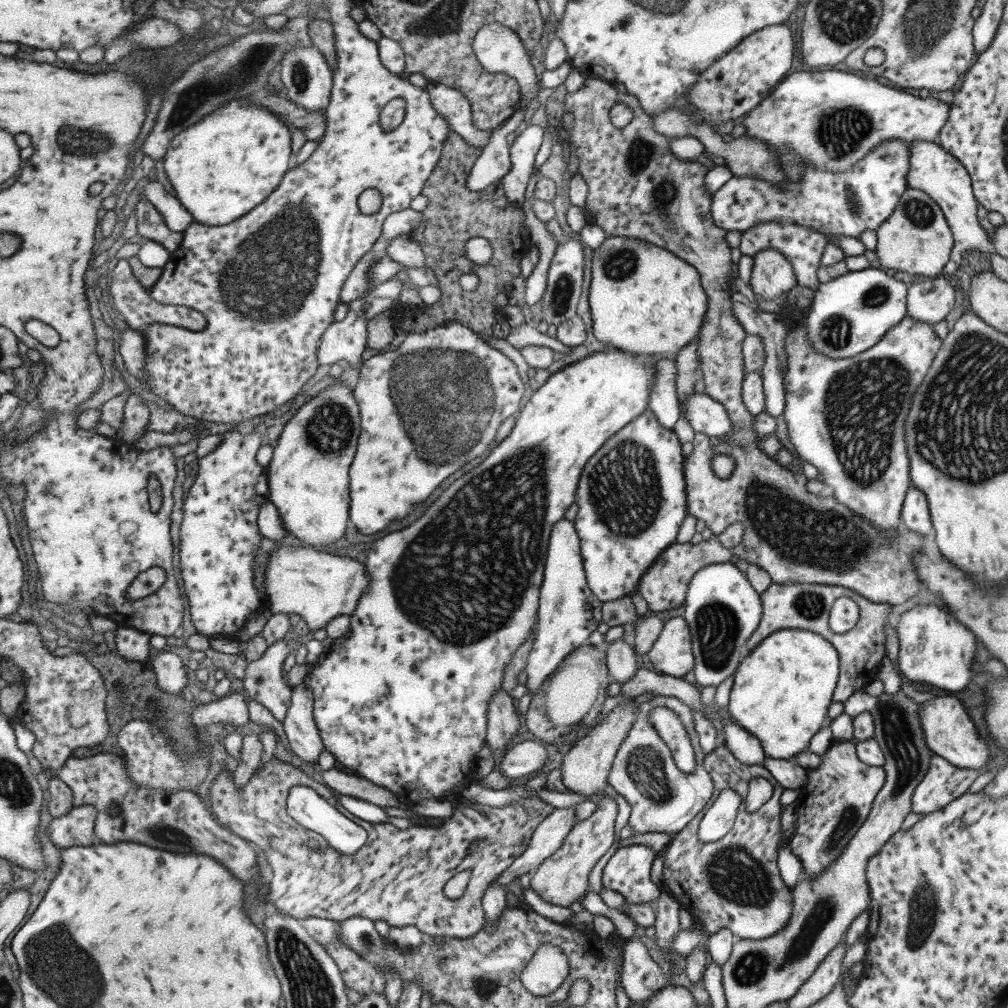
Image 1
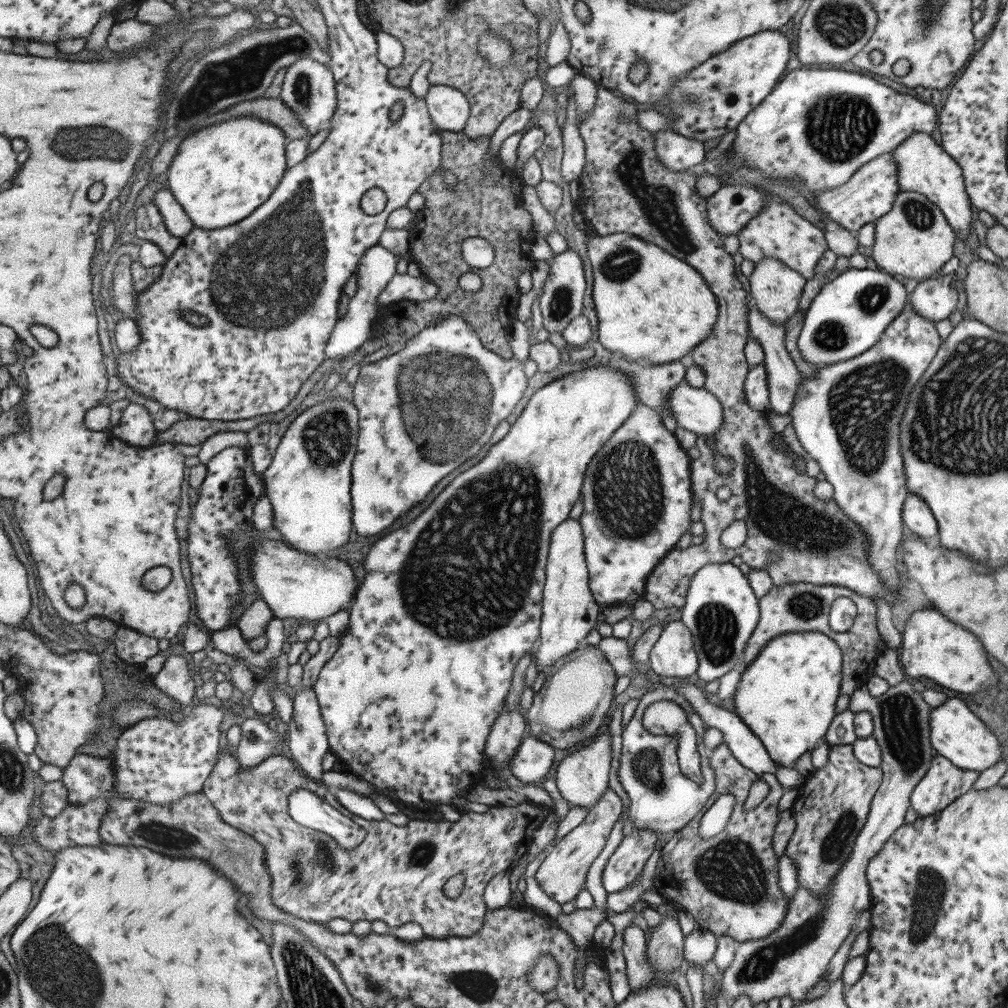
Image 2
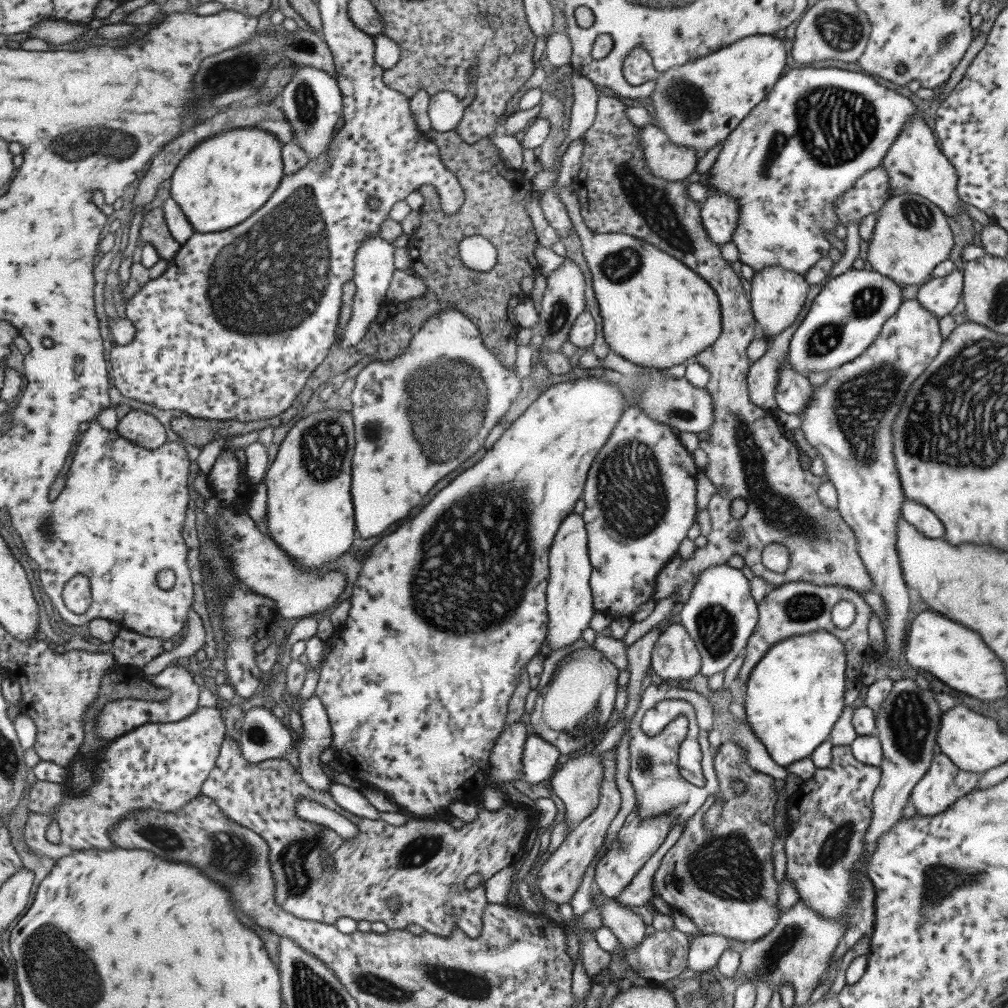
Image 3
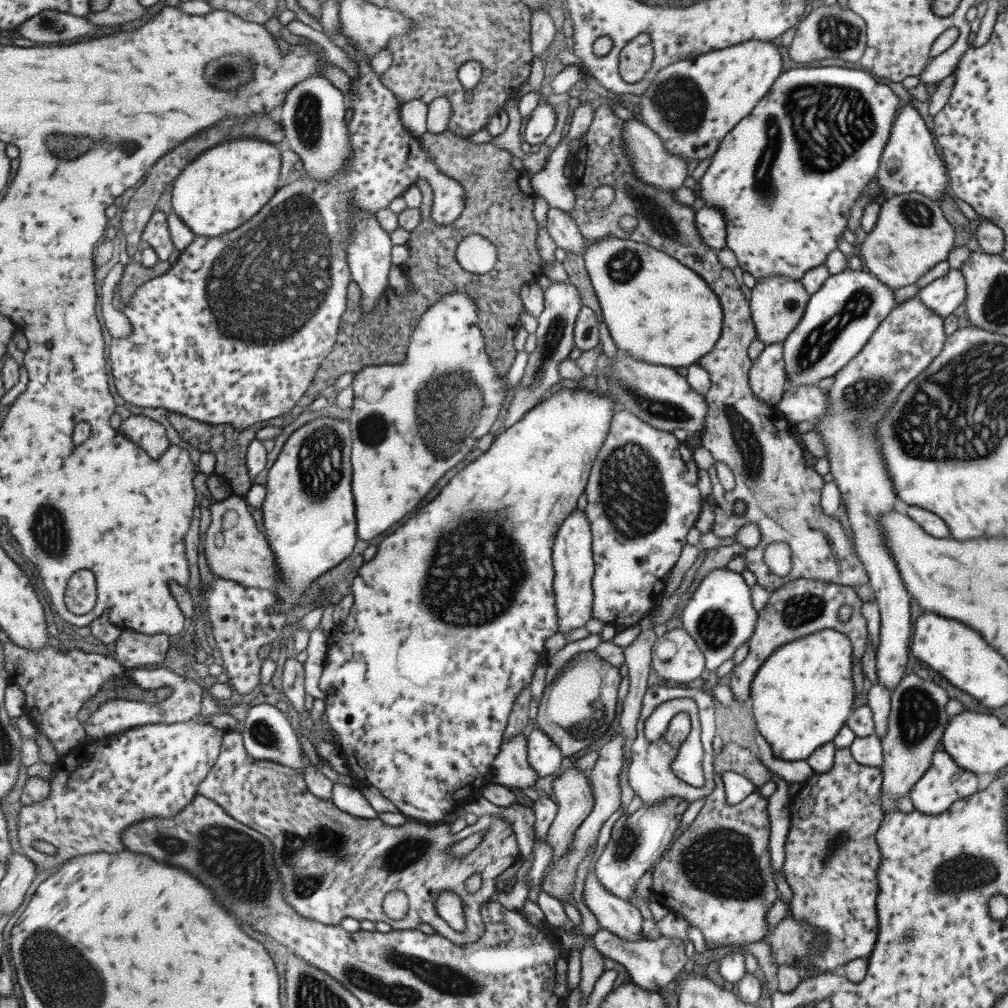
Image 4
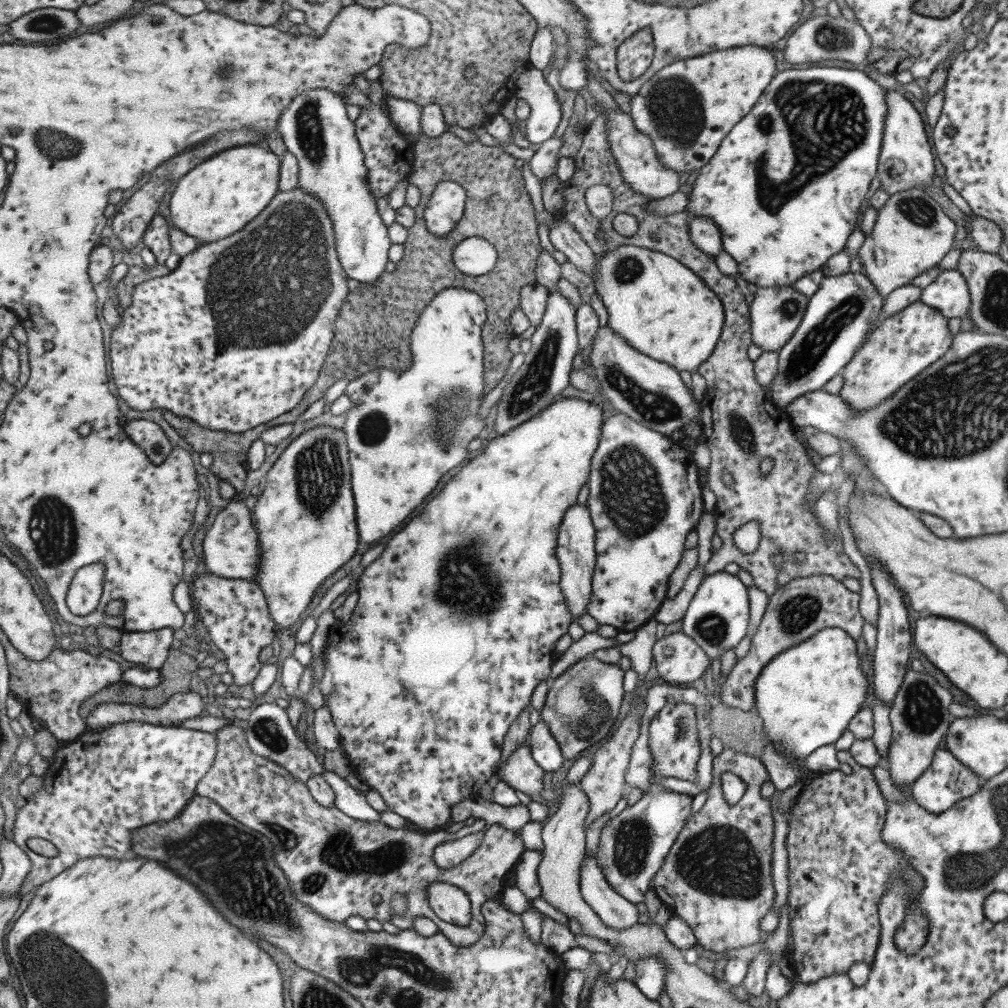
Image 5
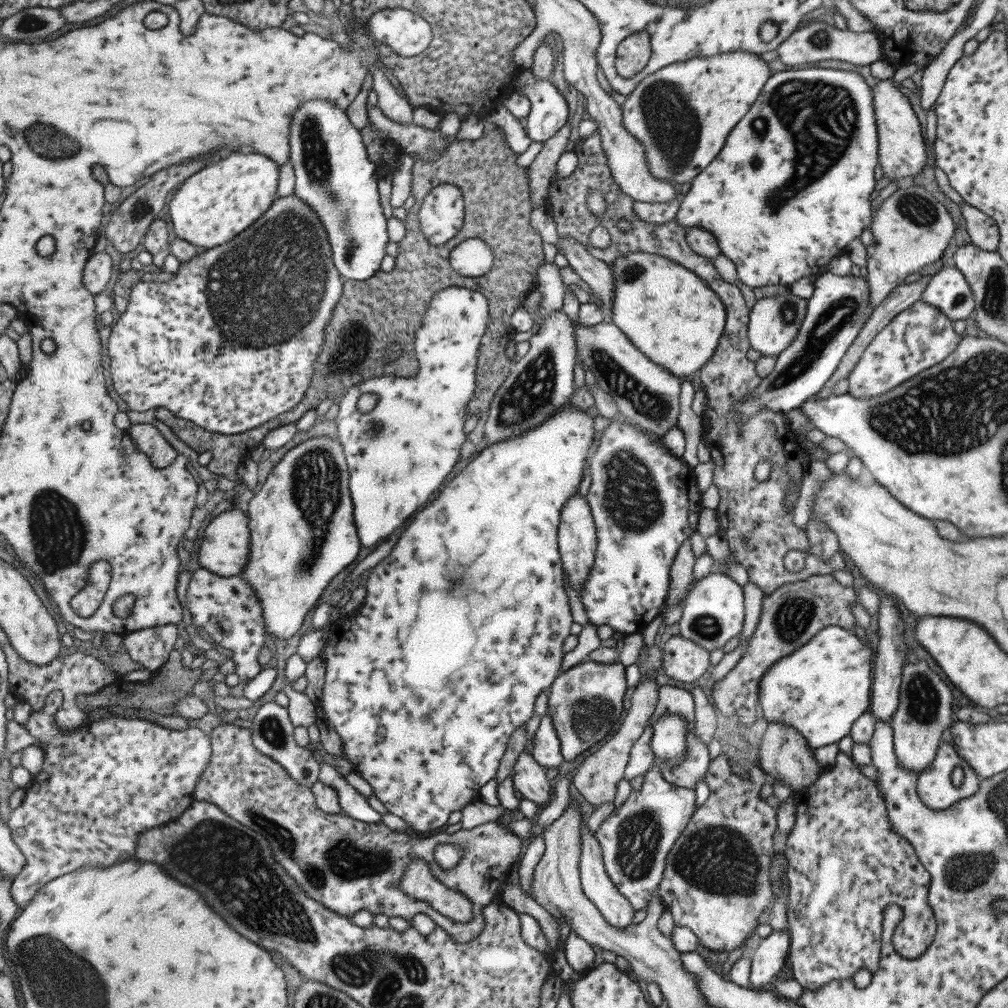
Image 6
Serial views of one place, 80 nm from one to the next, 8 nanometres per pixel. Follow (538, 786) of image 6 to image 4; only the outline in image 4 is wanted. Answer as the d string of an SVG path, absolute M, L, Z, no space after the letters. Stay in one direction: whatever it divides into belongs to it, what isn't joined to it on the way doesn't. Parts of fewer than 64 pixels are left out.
M523 733L503 741L501 752L493 763L491 782L519 789L535 786L539 774L531 768L528 756L528 738Z

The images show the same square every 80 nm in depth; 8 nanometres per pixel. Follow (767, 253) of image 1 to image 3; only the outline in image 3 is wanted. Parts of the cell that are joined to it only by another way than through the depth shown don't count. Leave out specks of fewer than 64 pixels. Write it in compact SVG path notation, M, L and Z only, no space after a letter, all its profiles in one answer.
M769 265L763 270L758 270L751 278L749 294L750 311L757 324L758 333L774 337L776 334L791 326L797 320L797 314L801 312L805 297L809 291L809 285L804 275L795 274L777 265Z

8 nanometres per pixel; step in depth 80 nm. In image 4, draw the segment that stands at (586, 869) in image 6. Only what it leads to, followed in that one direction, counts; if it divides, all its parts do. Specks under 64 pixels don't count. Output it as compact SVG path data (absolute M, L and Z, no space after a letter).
M593 869L586 874L582 899L601 929L608 930L626 942L641 938L642 917L639 910L603 888Z

